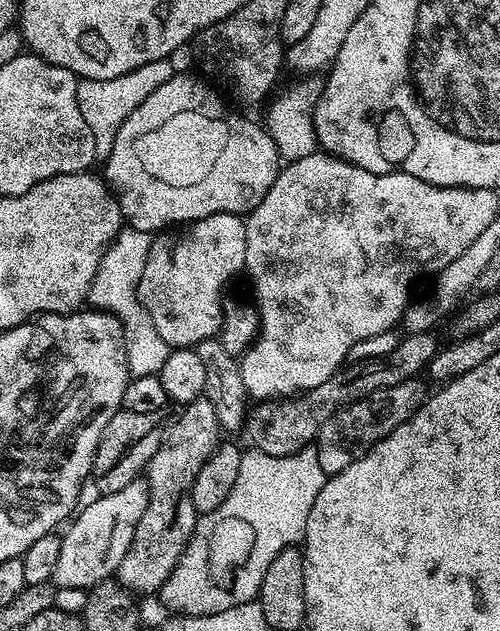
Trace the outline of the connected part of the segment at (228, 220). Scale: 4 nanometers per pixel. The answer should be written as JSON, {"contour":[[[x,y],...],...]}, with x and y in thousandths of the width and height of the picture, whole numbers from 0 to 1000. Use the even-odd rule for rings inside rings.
{"contour":[[[470,336],[422,339],[360,365],[330,365],[306,374],[294,422],[286,422],[286,441],[278,441],[274,471],[340,553],[386,552],[436,531],[442,461],[474,429],[488,426],[492,403],[490,349]]]}

